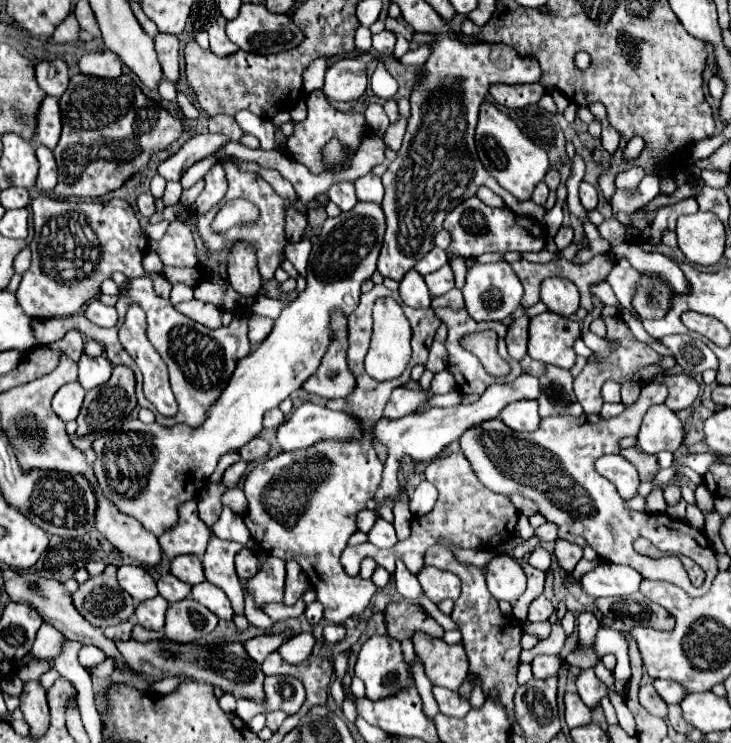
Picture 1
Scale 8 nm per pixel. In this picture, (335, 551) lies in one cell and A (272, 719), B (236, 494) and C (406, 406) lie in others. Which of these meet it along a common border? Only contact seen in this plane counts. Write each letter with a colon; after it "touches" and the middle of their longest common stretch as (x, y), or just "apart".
A: apart
B: touches (246, 501)
C: touches (389, 397)

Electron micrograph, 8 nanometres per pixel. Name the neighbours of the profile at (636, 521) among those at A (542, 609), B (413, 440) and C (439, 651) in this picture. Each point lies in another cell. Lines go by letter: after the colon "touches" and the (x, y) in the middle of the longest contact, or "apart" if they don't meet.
A: apart
B: touches (477, 424)
C: apart

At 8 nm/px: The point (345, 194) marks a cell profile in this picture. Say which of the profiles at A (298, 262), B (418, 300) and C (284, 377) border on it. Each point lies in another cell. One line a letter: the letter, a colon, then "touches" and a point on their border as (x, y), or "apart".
A: apart
B: apart
C: touches (350, 208)

